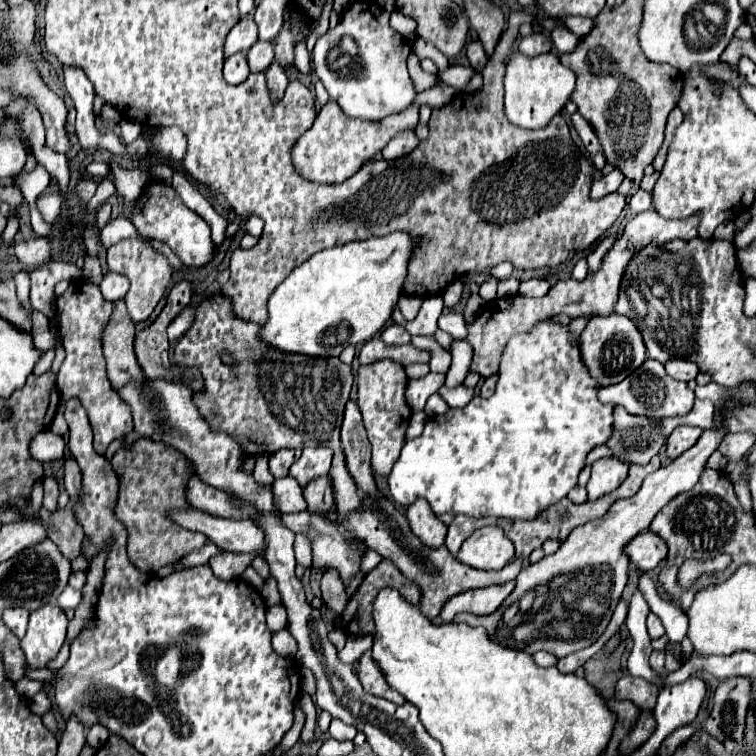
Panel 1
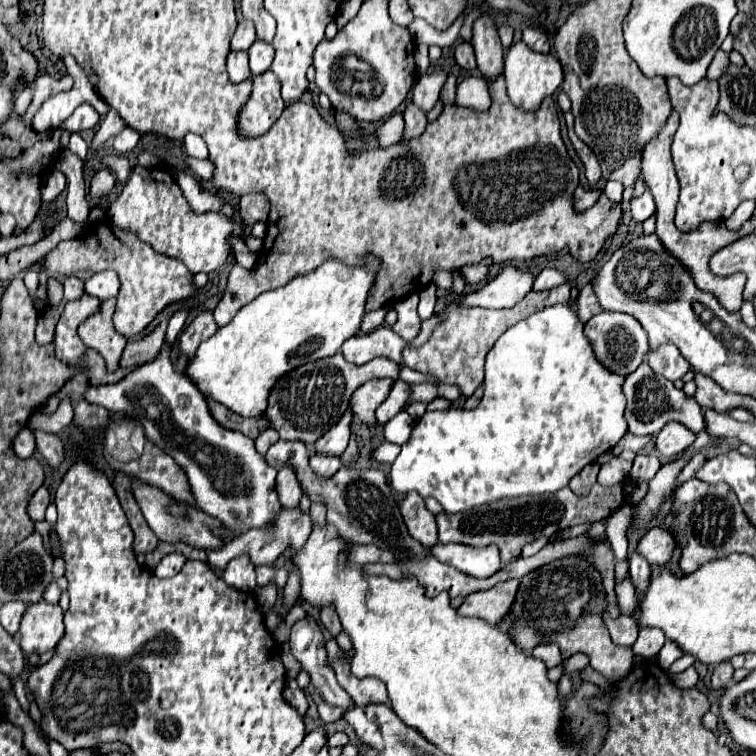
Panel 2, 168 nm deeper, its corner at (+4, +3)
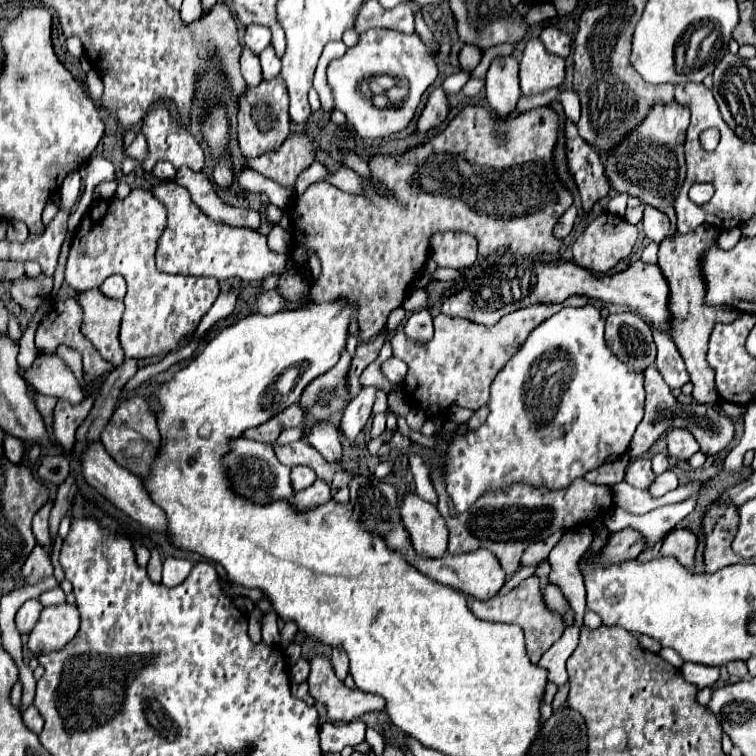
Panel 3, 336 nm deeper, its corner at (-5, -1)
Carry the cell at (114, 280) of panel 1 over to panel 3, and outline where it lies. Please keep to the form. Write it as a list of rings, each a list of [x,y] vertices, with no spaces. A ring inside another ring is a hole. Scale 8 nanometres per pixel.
[[[110,275],[110,277],[100,285],[100,291],[102,291],[106,297],[112,297],[112,299],[124,299],[124,295],[126,295],[126,281],[124,281],[120,275]]]

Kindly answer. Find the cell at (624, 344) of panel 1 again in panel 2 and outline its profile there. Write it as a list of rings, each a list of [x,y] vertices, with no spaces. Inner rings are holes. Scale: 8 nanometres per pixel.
[[[601,311],[599,315],[591,317],[587,323],[585,323],[585,335],[593,347],[593,353],[597,357],[597,361],[617,373],[617,375],[629,375],[631,371],[635,371],[641,361],[643,361],[643,355],[649,351],[649,345],[647,345],[647,333],[643,331],[643,327],[631,317],[631,315],[625,315],[625,313],[613,313],[613,311]]]

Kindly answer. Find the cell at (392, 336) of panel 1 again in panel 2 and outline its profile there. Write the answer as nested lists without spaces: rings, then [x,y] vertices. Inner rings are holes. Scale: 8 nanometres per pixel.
[[[411,293],[403,299],[399,299],[399,303],[395,303],[395,309],[399,311],[399,319],[397,323],[391,327],[397,335],[401,335],[405,341],[411,341],[421,327],[421,319],[417,313],[419,303],[419,295]]]

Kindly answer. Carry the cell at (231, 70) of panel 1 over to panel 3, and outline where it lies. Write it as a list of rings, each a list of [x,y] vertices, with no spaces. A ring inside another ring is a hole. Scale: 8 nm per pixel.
[[[246,47],[240,55],[240,71],[248,87],[256,87],[256,83],[262,81],[262,69],[260,69],[258,55],[252,55],[252,51],[248,51]]]

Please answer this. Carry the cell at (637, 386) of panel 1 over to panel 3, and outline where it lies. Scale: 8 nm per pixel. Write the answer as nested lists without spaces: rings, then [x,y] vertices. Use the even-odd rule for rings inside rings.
[[[648,367],[646,369],[644,387],[646,387],[646,413],[644,413],[644,419],[638,425],[638,429],[636,429],[634,437],[632,437],[632,443],[628,447],[628,455],[630,457],[636,459],[636,457],[642,457],[644,453],[648,453],[650,447],[658,441],[658,437],[666,429],[674,429],[674,427],[688,429],[696,437],[696,441],[700,445],[700,451],[706,457],[718,455],[734,439],[734,423],[732,423],[732,419],[722,409],[718,409],[714,405],[700,405],[700,403],[690,403],[690,405],[676,403],[676,397],[670,393],[670,387],[664,383],[664,379],[656,371],[656,367]]]

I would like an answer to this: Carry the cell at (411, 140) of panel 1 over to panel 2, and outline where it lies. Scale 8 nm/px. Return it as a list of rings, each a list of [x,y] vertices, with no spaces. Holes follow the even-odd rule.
[[[409,103],[403,115],[405,115],[405,129],[403,129],[403,137],[401,137],[401,141],[419,137],[419,135],[425,131],[425,125],[427,125],[425,111],[421,111],[419,107],[415,107],[413,103]]]

